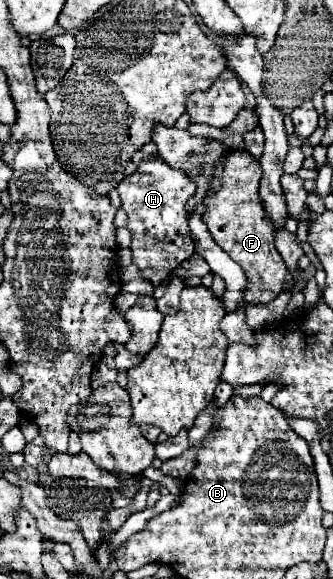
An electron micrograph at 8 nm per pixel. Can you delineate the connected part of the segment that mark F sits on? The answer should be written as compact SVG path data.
M232 150L226 156L222 186L214 198L206 198L206 210L202 214L202 222L208 226L214 242L236 262L246 274L246 290L244 304L264 304L274 300L288 278L288 268L282 262L276 246L274 246L274 228L272 222L264 216L258 184L260 184L262 168L246 150Z

